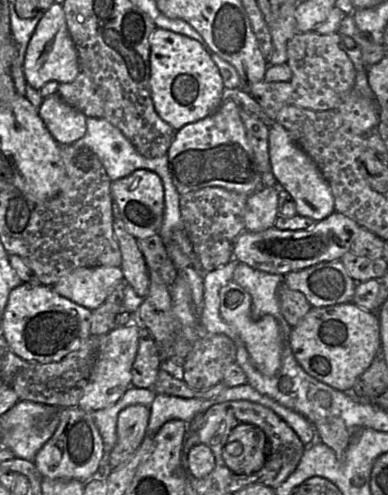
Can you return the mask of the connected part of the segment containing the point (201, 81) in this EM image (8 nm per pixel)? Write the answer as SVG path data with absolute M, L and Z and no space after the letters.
M156 28L149 37L150 90L158 115L174 129L214 113L223 102L224 84L217 65L196 40Z

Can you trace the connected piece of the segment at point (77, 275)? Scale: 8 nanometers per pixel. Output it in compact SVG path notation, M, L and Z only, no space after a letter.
M120 266L77 268L62 277L53 289L56 293L91 311L105 303L108 294L124 281Z

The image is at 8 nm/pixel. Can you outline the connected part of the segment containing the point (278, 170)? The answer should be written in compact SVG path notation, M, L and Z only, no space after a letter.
M274 122L270 127L268 142L273 174L279 185L292 196L297 214L316 222L332 214L335 211L334 197L328 182L315 162L296 144L287 130Z

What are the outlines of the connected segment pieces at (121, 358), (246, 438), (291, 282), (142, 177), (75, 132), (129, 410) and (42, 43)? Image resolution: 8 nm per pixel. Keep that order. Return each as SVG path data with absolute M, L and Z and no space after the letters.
M132 323L115 327L100 338L96 358L78 407L90 413L105 409L113 405L131 387L131 370L138 350L140 326L142 325Z
M242 424L229 434L223 449L226 466L237 475L259 471L270 454L270 442L257 426Z
M341 260L289 272L283 282L289 289L303 293L311 307L316 308L353 302L357 285Z
M139 169L130 175L114 180L110 187L113 202L117 204L125 230L137 240L159 233L164 215L164 187L154 172Z
M55 93L43 99L38 114L58 144L71 144L86 133L87 117Z
M133 405L123 409L117 418L117 441L108 453L108 462L113 469L127 462L146 435L150 419L150 408Z
M53 3L38 23L25 52L23 72L27 84L39 90L49 81L70 83L80 73L78 54L67 28L63 4Z

